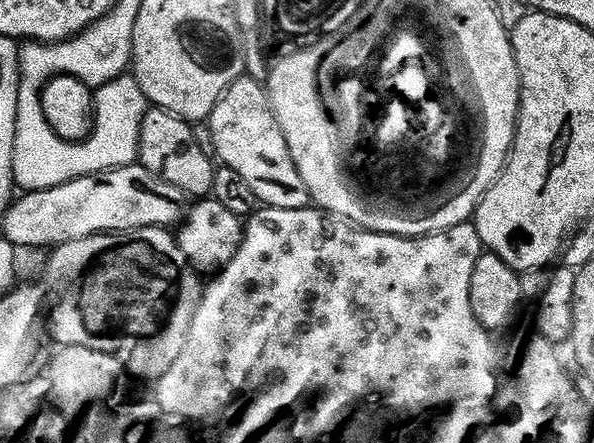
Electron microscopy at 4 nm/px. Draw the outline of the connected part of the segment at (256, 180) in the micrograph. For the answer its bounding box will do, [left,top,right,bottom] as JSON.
[206,74,310,208]

